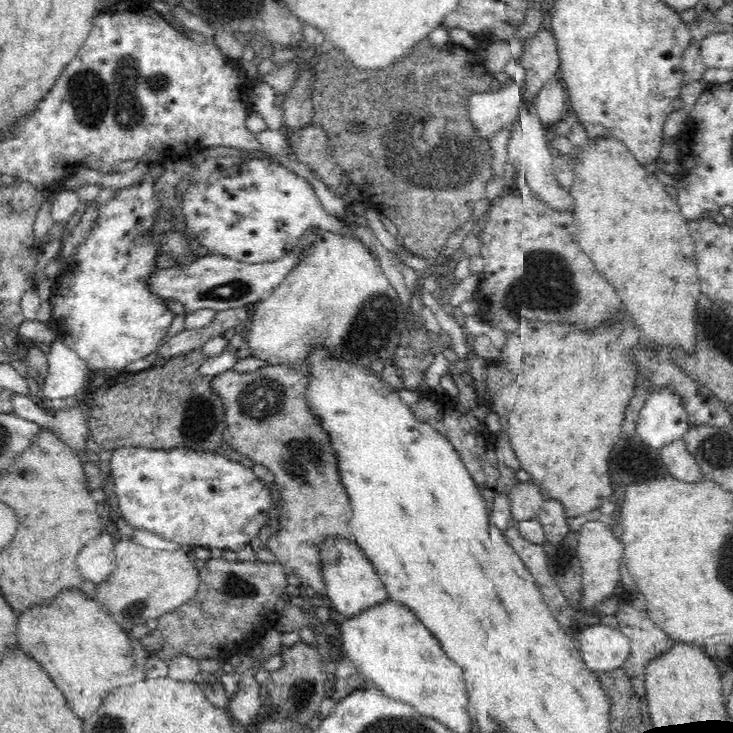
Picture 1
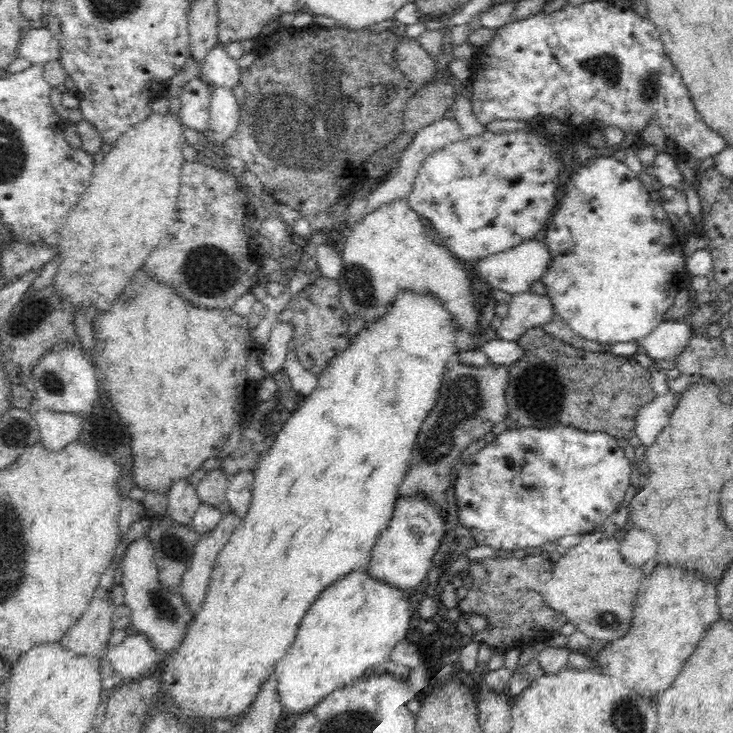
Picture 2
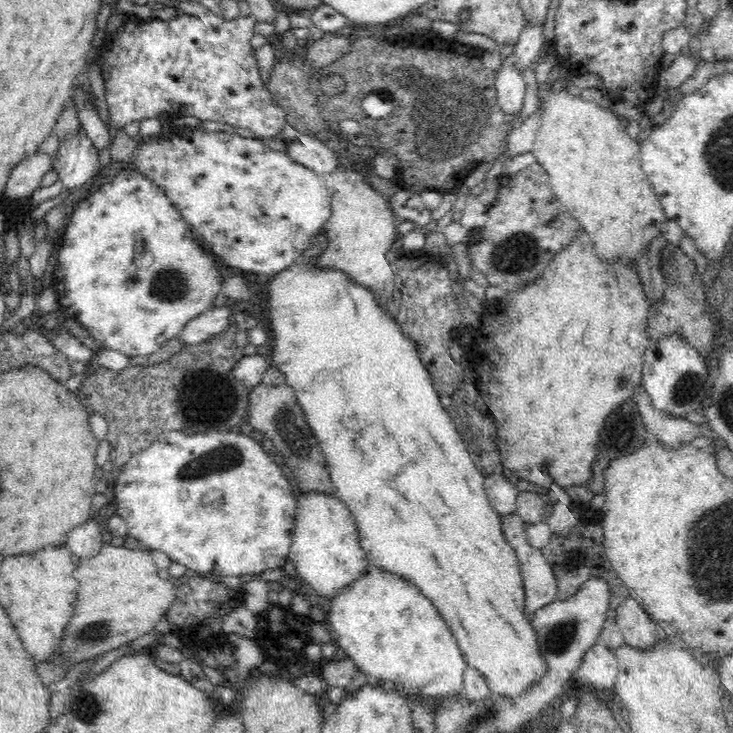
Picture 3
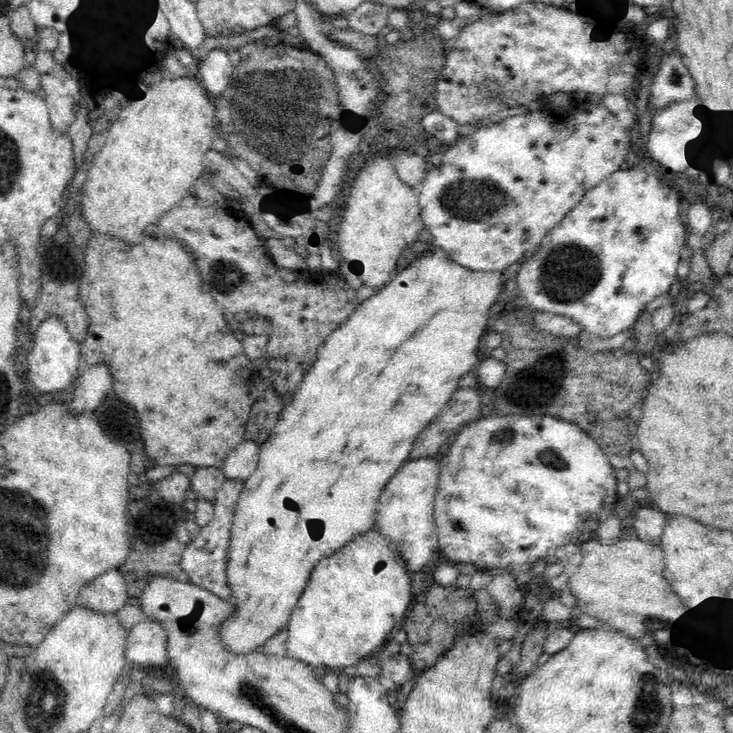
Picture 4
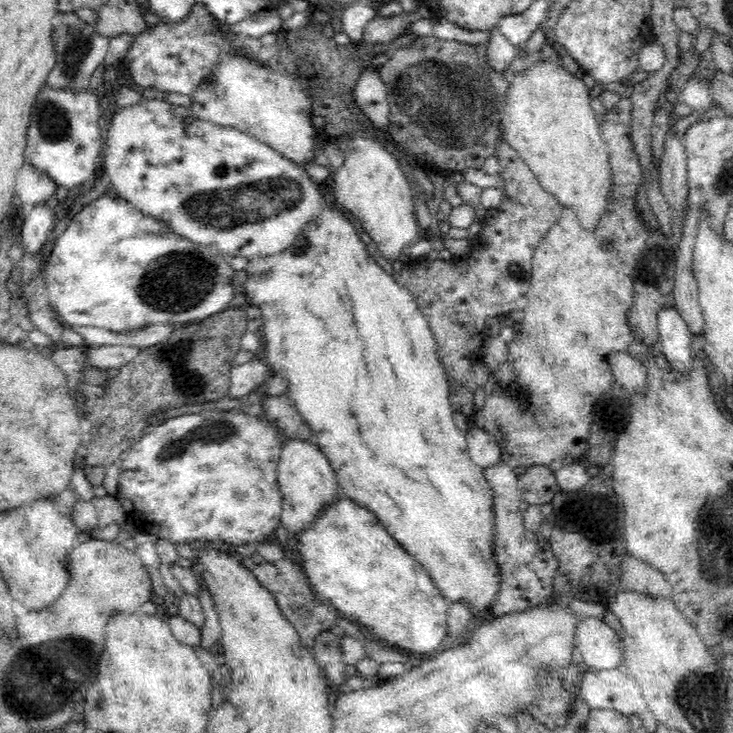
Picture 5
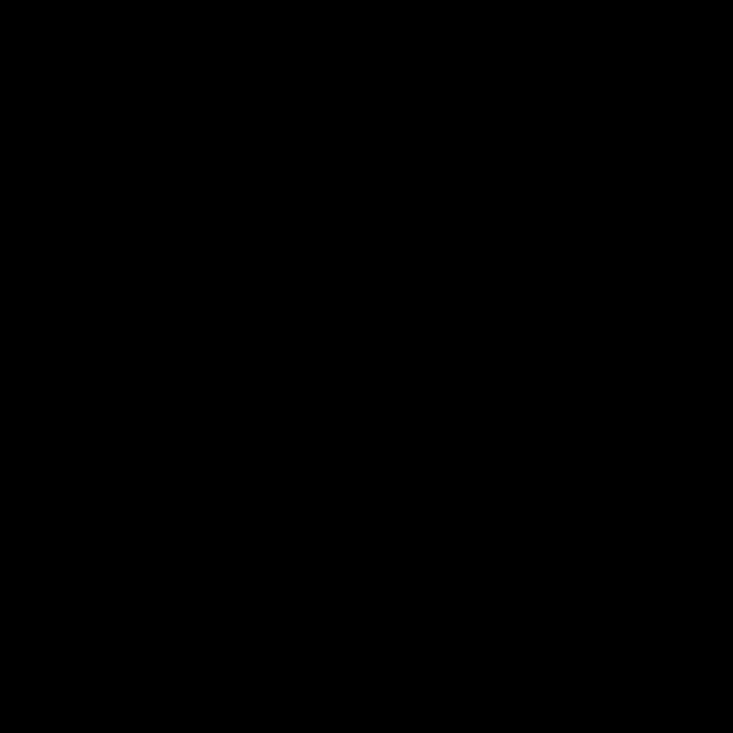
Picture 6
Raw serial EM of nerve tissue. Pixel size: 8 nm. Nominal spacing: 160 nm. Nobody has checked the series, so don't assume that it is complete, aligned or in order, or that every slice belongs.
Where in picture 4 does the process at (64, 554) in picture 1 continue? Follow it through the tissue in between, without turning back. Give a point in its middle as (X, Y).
(695, 424)

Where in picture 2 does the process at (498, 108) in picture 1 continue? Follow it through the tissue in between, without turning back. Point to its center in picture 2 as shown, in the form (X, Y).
(221, 71)

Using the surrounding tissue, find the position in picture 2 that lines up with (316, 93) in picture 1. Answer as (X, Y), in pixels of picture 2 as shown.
(416, 73)

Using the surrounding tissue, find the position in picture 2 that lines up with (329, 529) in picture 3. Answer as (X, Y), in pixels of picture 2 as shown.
(415, 508)

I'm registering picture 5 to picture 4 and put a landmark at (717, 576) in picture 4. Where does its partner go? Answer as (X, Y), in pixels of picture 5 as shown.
(24, 582)

